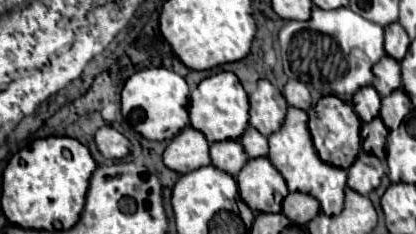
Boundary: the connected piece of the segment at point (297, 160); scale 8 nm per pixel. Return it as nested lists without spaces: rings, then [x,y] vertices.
[[[289,107],[283,127],[269,137],[269,161],[277,167],[277,171],[283,175],[289,191],[301,191],[307,195],[313,195],[321,203],[321,211],[325,215],[337,215],[343,209],[343,197],[345,197],[345,183],[347,183],[347,171],[341,167],[325,165],[311,141],[311,133],[307,127],[307,113],[297,107]]]

